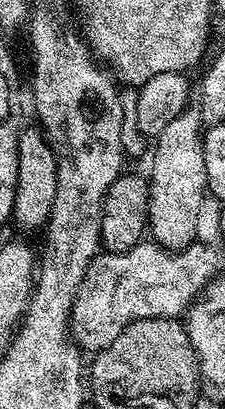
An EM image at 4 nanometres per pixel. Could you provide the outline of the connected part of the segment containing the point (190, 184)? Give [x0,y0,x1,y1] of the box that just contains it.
[148,100,208,251]

